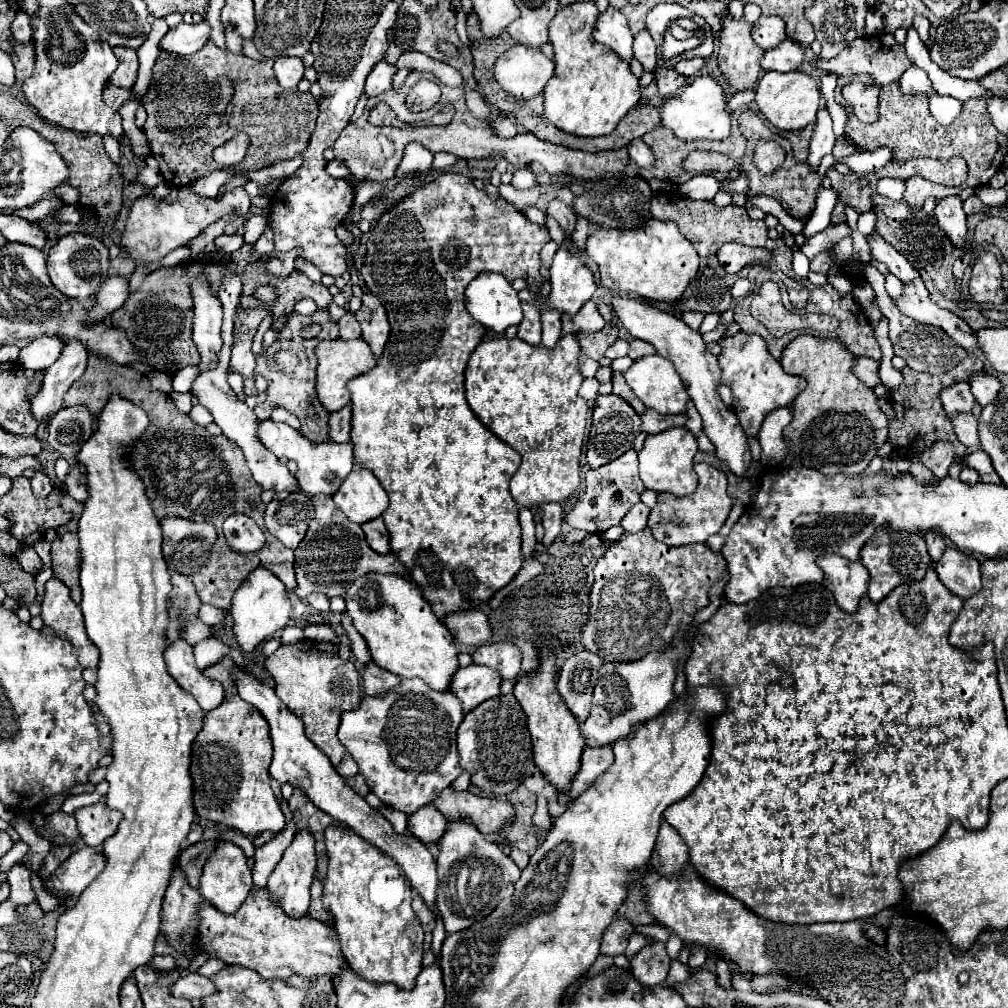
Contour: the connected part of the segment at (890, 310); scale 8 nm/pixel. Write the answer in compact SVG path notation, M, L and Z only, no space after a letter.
M871 256L871 260L865 264L863 276L871 284L871 288L875 290L877 304L879 304L883 316L889 320L889 332L891 332L889 338L893 342L895 354L905 358L905 362L911 370L927 372L927 374L943 374L943 372L949 372L951 368L955 368L959 362L963 362L967 358L967 350L963 350L959 344L955 344L943 330L939 330L935 326L919 324L919 322L911 320L909 316L903 316L903 312L899 312L899 308L895 308L893 300L889 298L887 290L883 288L883 274L875 266L875 256Z

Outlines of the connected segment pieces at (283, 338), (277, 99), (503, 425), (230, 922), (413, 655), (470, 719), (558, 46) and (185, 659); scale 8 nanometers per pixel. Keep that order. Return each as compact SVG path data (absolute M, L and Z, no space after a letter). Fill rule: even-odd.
M315 312L313 316L309 316L309 320L327 320L323 322L323 330L319 336L315 338L301 338L301 330L303 330L303 316L301 314L293 314L287 322L287 328L283 332L277 334L277 342L273 342L271 348L263 350L261 356L257 358L257 370L255 374L263 374L265 380L269 382L267 386L267 400L263 404L259 404L255 408L255 414L259 420L269 418L271 408L273 406L283 406L287 408L291 414L295 414L301 420L301 434L313 442L331 442L329 438L329 412L323 408L323 404L319 404L317 392L315 392L315 384L317 384L317 356L315 356L315 346L323 340L333 340L339 336L337 324L329 322L329 312Z
M209 42L201 52L196 52L192 56L171 56L171 52L161 52L153 66L149 90L139 98L139 104L147 110L147 122L143 132L149 140L151 154L159 162L159 170L165 182L173 186L189 186L195 180L203 178L207 172L221 170L221 166L213 160L213 150L217 146L223 146L241 132L249 136L250 145L243 161L234 166L235 171L256 171L275 161L289 159L307 148L309 136L315 128L315 120L319 114L317 102L309 92L303 94L299 90L287 90L275 80L273 60L251 60L243 54L221 50L213 42ZM221 76L229 78L233 84L233 98L225 114L217 114L213 108L219 100Z
M561 336L555 348L533 346L519 338L483 340L469 358L465 370L467 402L475 416L503 442L521 454L521 464L511 478L511 496L521 506L543 502L563 502L579 486L579 458L587 424L587 400L579 396L583 376L579 372L581 344L577 336Z
M267 888L249 894L243 906L229 916L217 912L211 904L203 904L201 908L199 942L203 944L203 952L209 956L215 956L227 964L255 970L263 978L287 980L293 974L305 978L329 976L333 982L341 978L343 956L335 928L309 916L289 918L281 908L271 904Z
M367 574L351 584L345 592L347 614L353 626L367 640L371 658L377 666L401 676L421 678L433 690L449 690L451 676L459 668L457 648L451 632L433 614L421 590L403 576Z
M513 694L485 700L475 710L465 714L457 730L457 746L461 768L467 770L471 774L471 782L485 792L509 794L523 782L525 776L531 776L537 770L527 718Z
M575 2L571 6L559 8L555 18L549 24L549 38L555 48L555 76L547 82L545 94L545 116L561 130L575 136L605 136L615 130L619 120L637 104L641 98L639 80L631 74L629 64L623 62L611 48L595 42L593 26L599 18L595 2Z
M175 640L173 644L169 644L165 650L165 662L175 682L195 696L203 712L209 712L221 704L223 686L199 672L191 644L187 644L185 640Z

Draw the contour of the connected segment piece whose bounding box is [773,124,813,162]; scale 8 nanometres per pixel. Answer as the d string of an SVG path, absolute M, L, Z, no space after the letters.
M809 124L807 128L799 130L799 132L779 132L779 130L773 130L777 134L781 134L783 138L787 136L791 146L793 146L793 154L795 154L795 160L799 162L805 162L807 160L807 154L809 154L809 140L811 140L811 130L813 130L813 124Z

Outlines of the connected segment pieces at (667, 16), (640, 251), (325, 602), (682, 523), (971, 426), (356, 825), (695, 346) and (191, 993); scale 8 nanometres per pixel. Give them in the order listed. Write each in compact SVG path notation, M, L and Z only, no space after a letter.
M657 4L645 18L645 28L651 34L651 38L657 44L657 50L661 52L663 46L663 34L669 28L671 20L679 20L679 18L695 18L695 14L679 4Z
M651 218L651 224L643 224L643 228L593 228L587 240L587 254L597 262L601 272L601 286L617 292L625 292L631 296L643 296L651 300L665 300L673 302L679 300L691 278L699 270L699 254L695 252L693 244L679 232L675 222L663 222L657 218Z
M311 594L311 596L307 596L307 602L321 614L329 612L329 598L323 594Z
M695 464L695 472L699 474L699 486L691 496L677 498L671 494L659 494L657 506L649 514L649 528L653 536L665 542L667 546L685 546L685 544L705 542L711 534L721 530L733 506L727 494L727 476L721 470L709 464Z
M959 414L953 418L953 428L961 444L969 450L979 450L979 434L977 434L977 420L973 414Z
M235 672L235 682L237 682L237 690L239 696L253 704L269 722L271 726L271 740L273 740L273 762L269 768L271 778L275 778L281 784L291 784L295 788L301 786L301 790L309 796L309 800L321 808L323 812L327 812L331 818L343 822L345 826L349 826L355 834L359 834L361 838L365 838L367 842L371 842L373 846L377 846L381 852L385 852L389 858L393 858L399 868L405 872L405 876L411 882L411 888L419 892L419 896L425 900L427 908L431 908L435 914L435 900L437 900L437 872L435 872L435 858L431 856L431 852L427 850L427 846L419 840L415 840L413 836L407 834L397 834L391 824L383 818L383 814L375 808L371 808L367 804L367 800L363 796L359 796L347 782L343 776L339 776L335 772L335 768L331 766L329 758L305 736L303 732L303 722L291 714L287 710L287 706L277 698L275 690L257 682L251 674L247 672Z
M615 296L611 306L613 306L613 312L617 314L617 318L621 320L621 324L627 328L627 332L631 336L645 340L645 342L651 342L655 346L657 354L661 354L663 358L673 362L673 366L679 372L697 412L703 418L703 432L715 444L715 448L719 452L717 454L719 460L727 462L727 466L731 468L733 474L743 476L747 472L749 464L751 464L751 452L749 452L749 446L747 446L747 436L745 436L733 408L725 406L723 400L717 394L717 388L721 386L719 364L717 364L717 358L707 352L701 334L693 332L679 316L673 316L669 312L661 312L661 310L649 306L647 302L641 302L641 300L629 298L629 296Z
M199 972L185 974L171 986L171 994L175 998L187 998L187 1000L207 998L207 996L213 996L215 992L217 992L217 988L215 988L213 980L201 976Z

